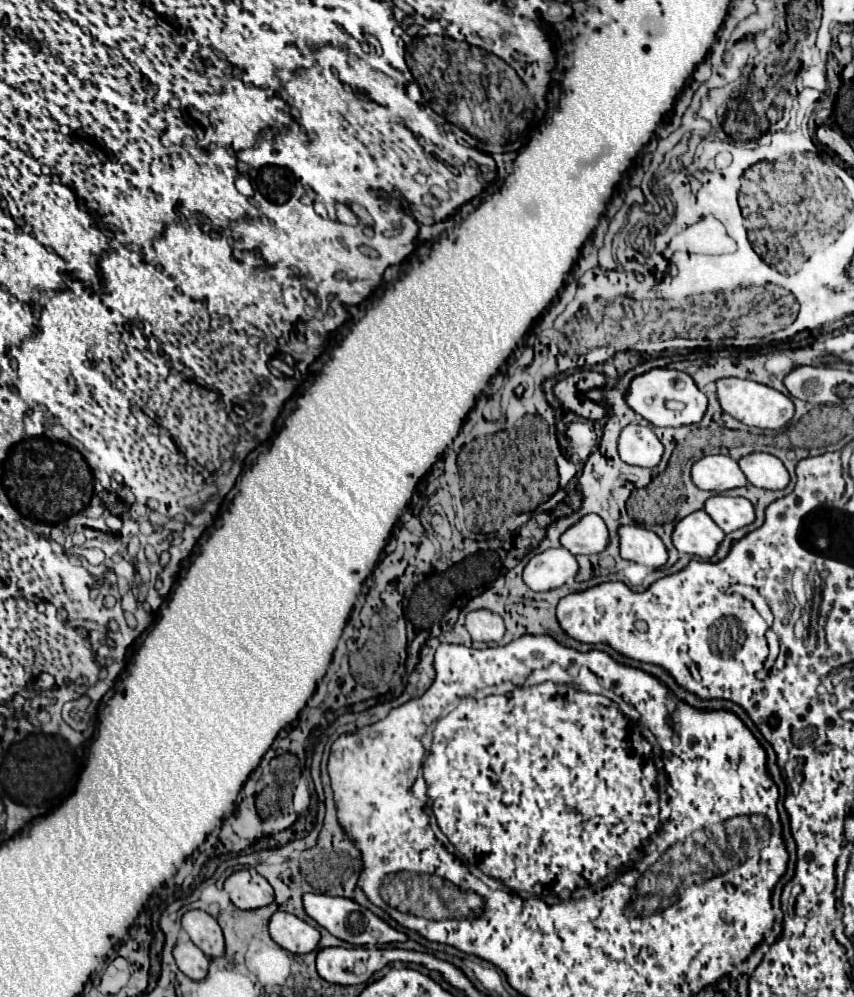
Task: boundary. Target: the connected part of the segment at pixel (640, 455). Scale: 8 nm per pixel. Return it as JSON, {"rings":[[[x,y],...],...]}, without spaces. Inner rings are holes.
{"rings":[[[632,423],[620,433],[618,451],[620,451],[622,461],[626,461],[628,465],[652,469],[660,463],[664,445],[660,443],[660,439],[654,435],[650,427]]]}

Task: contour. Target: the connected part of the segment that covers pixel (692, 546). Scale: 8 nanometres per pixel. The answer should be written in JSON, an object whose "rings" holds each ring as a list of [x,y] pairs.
{"rings":[[[696,511],[684,517],[672,533],[674,547],[680,553],[696,555],[702,559],[710,559],[718,551],[724,537],[726,533],[710,519],[706,511]]]}

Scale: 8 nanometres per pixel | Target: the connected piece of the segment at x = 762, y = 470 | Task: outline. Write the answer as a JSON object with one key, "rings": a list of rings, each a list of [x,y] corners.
{"rings":[[[752,453],[738,461],[740,469],[744,471],[746,479],[762,489],[786,489],[790,483],[790,473],[786,471],[784,463],[774,455]]]}

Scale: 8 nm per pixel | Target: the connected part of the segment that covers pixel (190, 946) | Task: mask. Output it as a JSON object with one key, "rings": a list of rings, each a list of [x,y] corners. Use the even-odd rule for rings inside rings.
{"rings":[[[180,941],[174,947],[174,955],[176,955],[176,963],[178,963],[180,971],[186,977],[190,977],[194,981],[202,981],[208,975],[210,959],[192,941]]]}

